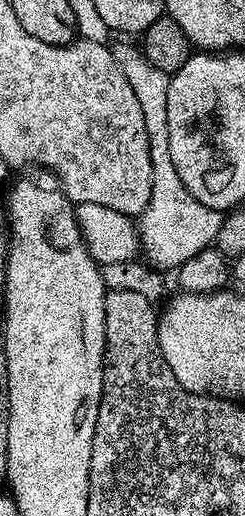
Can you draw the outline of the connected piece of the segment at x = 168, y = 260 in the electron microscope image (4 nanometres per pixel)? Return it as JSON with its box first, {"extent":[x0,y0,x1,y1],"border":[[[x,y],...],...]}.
{"extent":[112,41,224,271],"border":[[[118,41],[122,42],[113,43],[112,46],[114,59],[120,64],[128,84],[132,84],[132,92],[136,92],[140,112],[144,112],[144,128],[148,132],[148,152],[152,160],[152,196],[136,218],[140,254],[151,267],[173,271],[182,266],[184,260],[192,260],[196,252],[207,249],[217,239],[224,214],[221,210],[200,204],[200,200],[188,192],[184,180],[180,180],[176,164],[172,164],[172,152],[168,148],[170,75],[148,61],[137,45],[129,46],[126,43],[129,41]]]}

